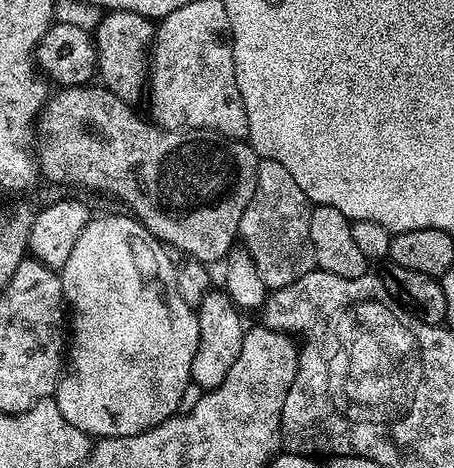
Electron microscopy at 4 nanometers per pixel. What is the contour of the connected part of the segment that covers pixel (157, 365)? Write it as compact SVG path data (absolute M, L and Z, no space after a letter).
M128 213L120 214L105 215L102 219L90 218L83 233L79 233L79 241L75 241L75 249L71 249L71 257L67 257L67 265L63 265L59 272L65 302L72 311L71 346L67 351L67 367L68 370L73 370L73 375L66 374L62 378L61 384L57 386L55 398L59 405L59 413L63 413L63 417L67 417L67 421L71 421L71 425L75 425L75 429L79 429L84 435L97 439L138 435L163 421L167 421L172 415L178 414L181 411L183 393L193 378L191 361L195 361L195 349L199 345L197 312L187 305L187 301L183 301L183 297L179 297L179 289L175 285L177 268L174 260L169 260L170 252L165 244L159 242L140 221Z

